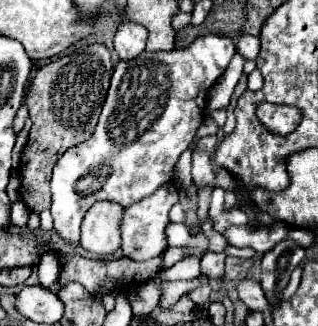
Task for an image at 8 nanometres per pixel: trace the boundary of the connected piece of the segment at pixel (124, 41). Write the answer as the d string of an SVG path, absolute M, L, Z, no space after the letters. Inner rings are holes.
M124 20L120 22L114 34L114 50L122 60L136 58L140 52L144 52L146 38L148 38L148 30L142 24Z

